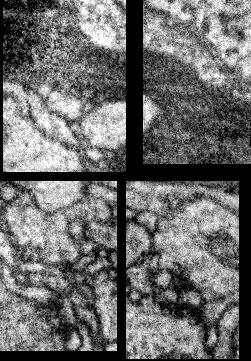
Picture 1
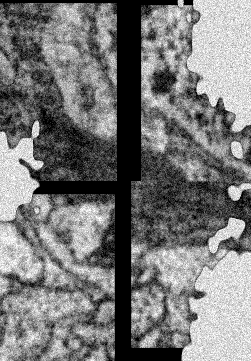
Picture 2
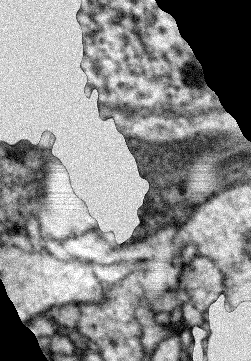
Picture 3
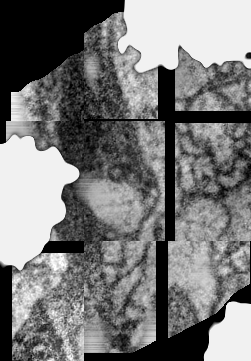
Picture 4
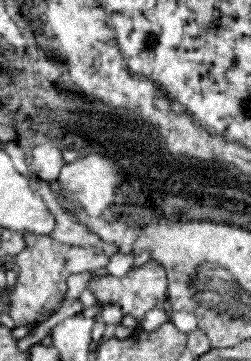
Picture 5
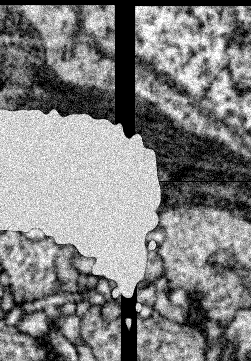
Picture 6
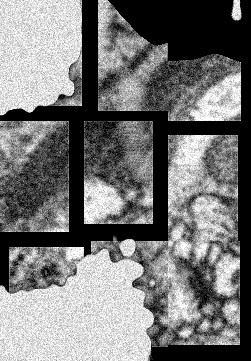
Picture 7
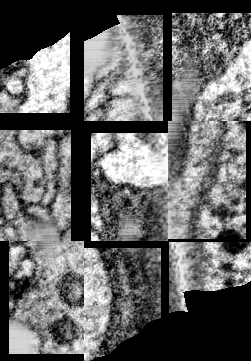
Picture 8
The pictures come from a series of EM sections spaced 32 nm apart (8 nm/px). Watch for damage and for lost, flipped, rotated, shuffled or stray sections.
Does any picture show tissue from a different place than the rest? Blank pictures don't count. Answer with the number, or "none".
none

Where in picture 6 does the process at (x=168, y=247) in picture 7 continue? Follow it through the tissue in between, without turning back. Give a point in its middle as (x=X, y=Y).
(x=30, y=264)

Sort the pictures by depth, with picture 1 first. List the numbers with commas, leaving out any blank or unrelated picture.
1, 4, 6, 8, 3, 2, 5, 7

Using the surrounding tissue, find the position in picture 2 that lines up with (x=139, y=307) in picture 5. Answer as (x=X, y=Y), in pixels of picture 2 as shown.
(x=138, y=329)

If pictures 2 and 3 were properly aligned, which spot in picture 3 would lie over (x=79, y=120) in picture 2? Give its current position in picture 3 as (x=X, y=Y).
(x=47, y=145)

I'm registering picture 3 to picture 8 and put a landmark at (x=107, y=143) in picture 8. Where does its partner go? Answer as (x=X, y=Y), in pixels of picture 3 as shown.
(x=92, y=235)

